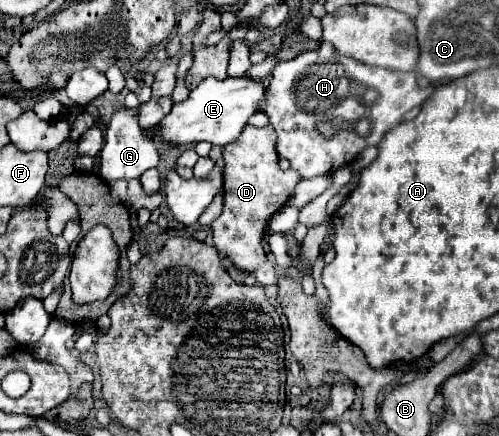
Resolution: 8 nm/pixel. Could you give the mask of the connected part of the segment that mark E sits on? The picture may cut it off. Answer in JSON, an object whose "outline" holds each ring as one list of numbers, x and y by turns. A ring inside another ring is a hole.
{"outline":[[207,77,197,85,197,89,189,93,185,101,175,103,171,113,167,113,167,117,163,117,153,129,143,131,143,135,153,137,153,133,159,133,159,137,167,145,175,145,175,147,191,145,199,141,209,141,213,145,225,147,227,143,237,141,239,133,247,125,247,119,257,111,257,103,263,99,263,95,265,95,265,87,261,81,231,79,231,77,219,81,215,77]]}

